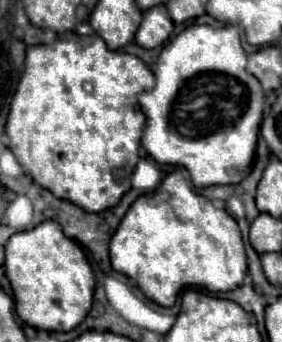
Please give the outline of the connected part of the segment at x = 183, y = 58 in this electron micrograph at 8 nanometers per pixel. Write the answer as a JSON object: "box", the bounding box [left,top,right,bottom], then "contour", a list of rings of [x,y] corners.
{"box":[138,24,264,188],"contour":[[[200,24],[188,26],[172,42],[168,42],[162,48],[162,52],[158,56],[158,62],[156,62],[156,68],[154,68],[154,76],[156,76],[156,86],[138,96],[138,104],[140,104],[142,112],[146,114],[146,128],[144,128],[144,134],[142,134],[142,146],[146,148],[146,152],[158,164],[184,166],[190,172],[190,178],[192,178],[194,186],[198,186],[198,188],[204,188],[204,186],[210,186],[210,184],[238,184],[250,172],[254,152],[256,152],[256,142],[258,142],[258,130],[260,130],[260,122],[262,122],[262,110],[264,110],[264,90],[258,84],[258,80],[246,72],[246,52],[242,50],[242,44],[240,44],[240,30],[236,26],[220,26],[220,28],[200,26]]]}

